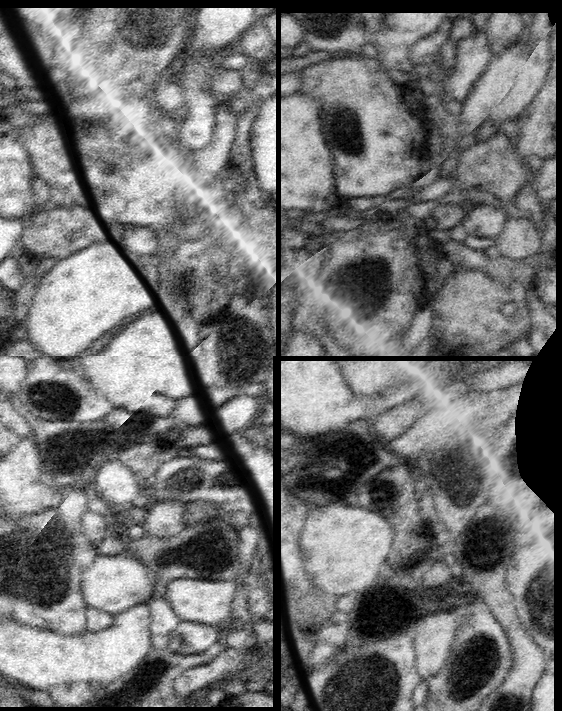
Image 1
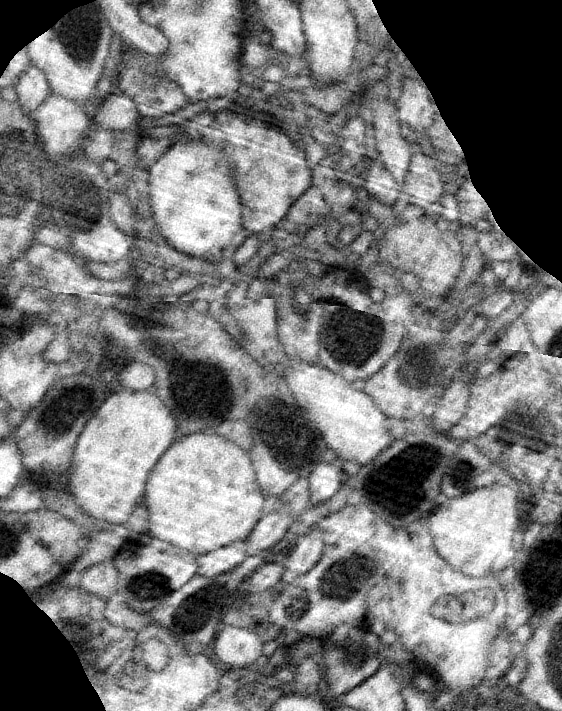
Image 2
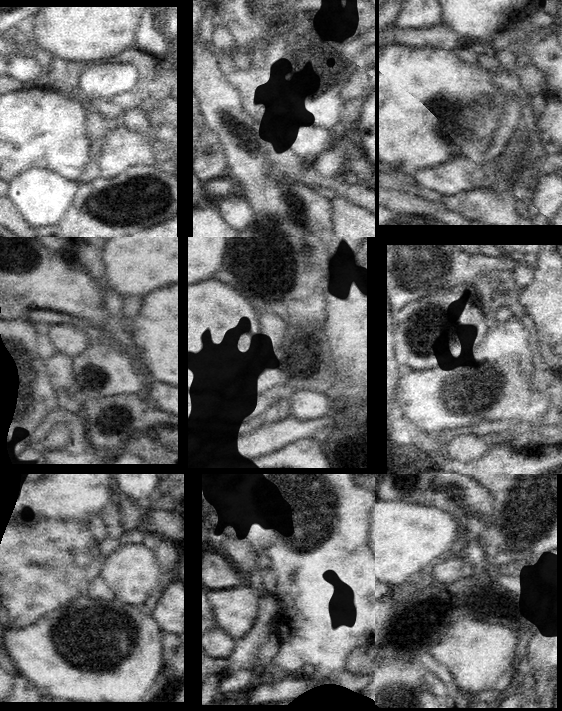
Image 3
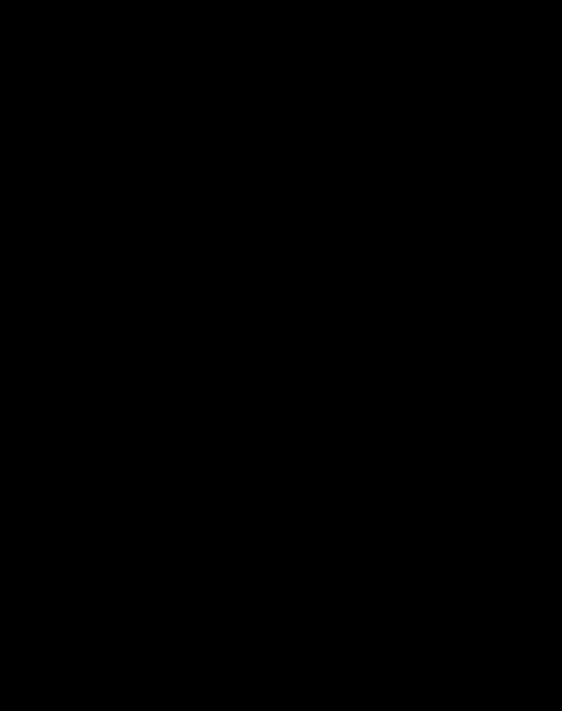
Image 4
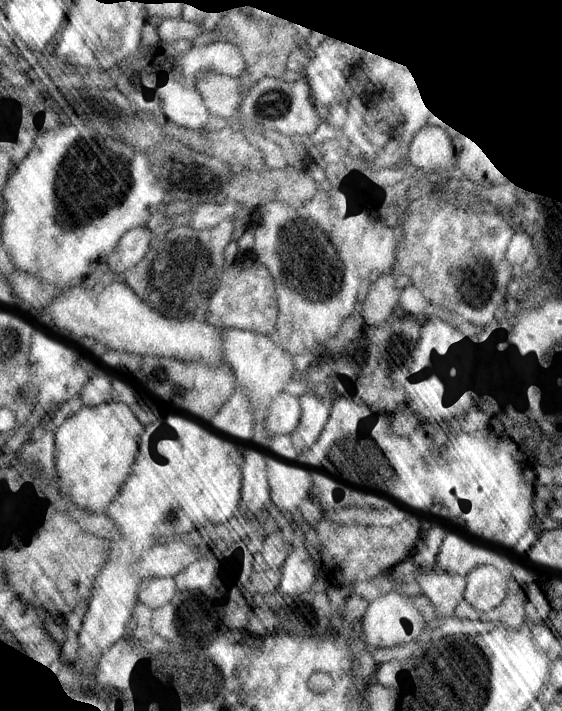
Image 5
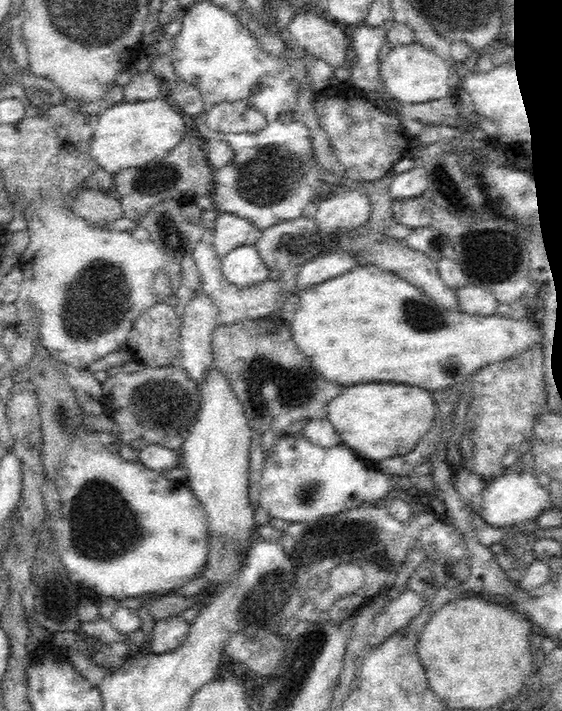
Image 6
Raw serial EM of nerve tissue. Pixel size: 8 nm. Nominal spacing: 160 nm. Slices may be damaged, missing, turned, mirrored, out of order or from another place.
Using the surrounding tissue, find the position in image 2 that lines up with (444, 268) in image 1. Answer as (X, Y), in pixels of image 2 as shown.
(380, 256)

